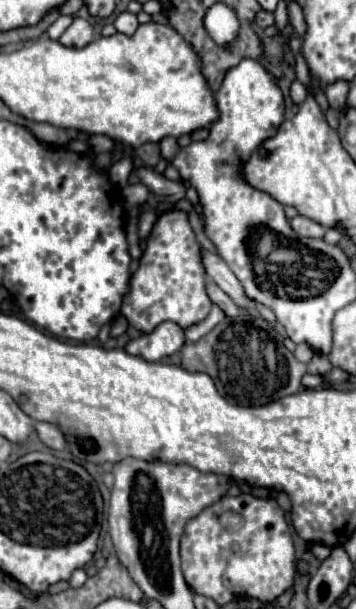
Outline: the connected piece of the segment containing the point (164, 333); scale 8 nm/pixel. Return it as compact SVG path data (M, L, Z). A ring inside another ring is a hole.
M163 321L153 332L129 341L123 349L131 355L141 355L151 362L158 362L163 357L177 353L183 347L183 343L185 331L173 321Z

